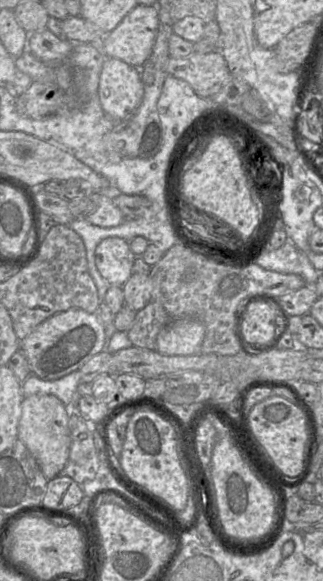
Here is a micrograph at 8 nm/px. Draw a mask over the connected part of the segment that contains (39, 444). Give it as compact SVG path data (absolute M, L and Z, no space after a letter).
M36 394L22 400L17 437L34 456L47 480L57 477L69 458L69 416L70 410L54 395Z

